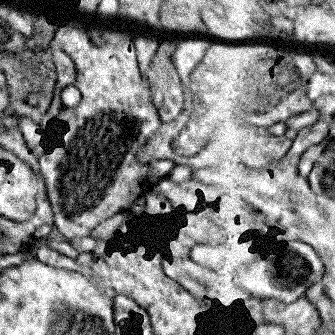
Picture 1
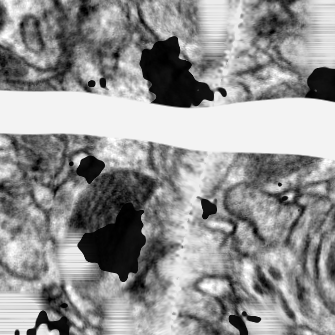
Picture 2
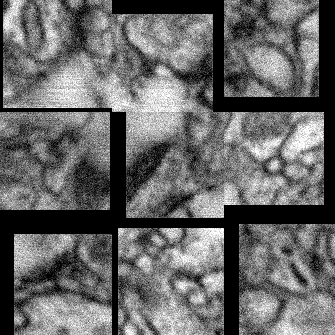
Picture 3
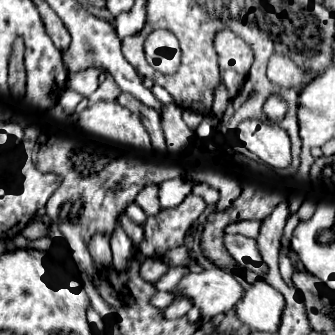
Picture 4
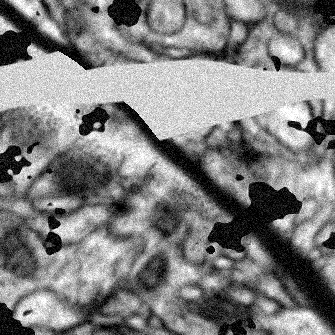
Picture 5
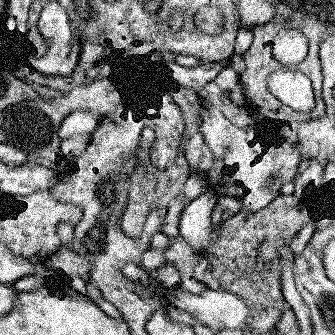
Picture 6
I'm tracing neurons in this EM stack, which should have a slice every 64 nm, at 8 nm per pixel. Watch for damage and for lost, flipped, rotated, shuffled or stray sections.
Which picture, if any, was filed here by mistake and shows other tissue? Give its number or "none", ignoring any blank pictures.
none

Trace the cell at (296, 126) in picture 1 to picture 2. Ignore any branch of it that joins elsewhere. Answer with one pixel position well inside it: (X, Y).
(320, 190)

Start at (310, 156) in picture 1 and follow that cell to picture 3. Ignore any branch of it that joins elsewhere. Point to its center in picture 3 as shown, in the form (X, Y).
(329, 269)

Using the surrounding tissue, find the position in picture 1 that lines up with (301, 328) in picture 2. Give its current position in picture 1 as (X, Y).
(295, 243)

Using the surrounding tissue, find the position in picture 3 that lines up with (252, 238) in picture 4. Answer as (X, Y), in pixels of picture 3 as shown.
(287, 251)

